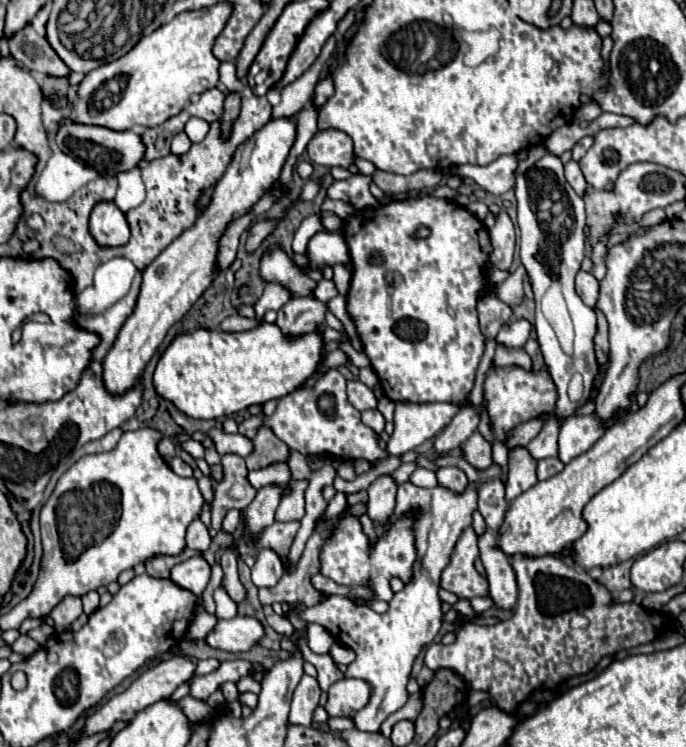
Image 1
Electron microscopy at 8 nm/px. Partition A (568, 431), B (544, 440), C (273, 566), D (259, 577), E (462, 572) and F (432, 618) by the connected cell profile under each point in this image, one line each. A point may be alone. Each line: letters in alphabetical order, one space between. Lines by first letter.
A
B
C D
E
F

